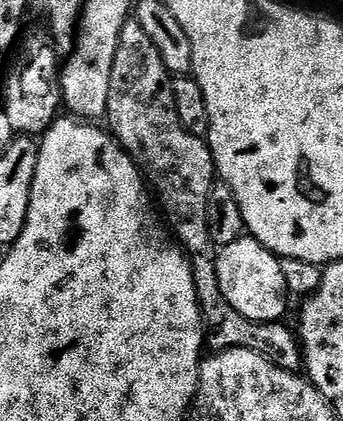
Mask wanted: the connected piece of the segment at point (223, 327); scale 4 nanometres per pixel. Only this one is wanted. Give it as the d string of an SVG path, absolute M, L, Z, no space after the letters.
M134 18L129 19L124 25L120 45L114 54L107 127L116 143L139 168L140 175L144 177L154 196L156 191L156 196L164 207L163 215L166 220L168 215L168 220L172 223L174 236L176 231L175 239L179 247L190 257L207 347L212 352L225 352L231 348L254 350L282 370L296 372L302 364L302 345L293 329L291 332L284 322L259 324L250 318L242 318L242 314L238 314L238 310L234 310L234 306L226 302L218 286L218 274L215 270L218 249L206 226L210 190L218 180L216 163L207 143L182 126L176 113L172 82L173 77L162 62L154 42L146 38L146 30L142 30L142 26Z

